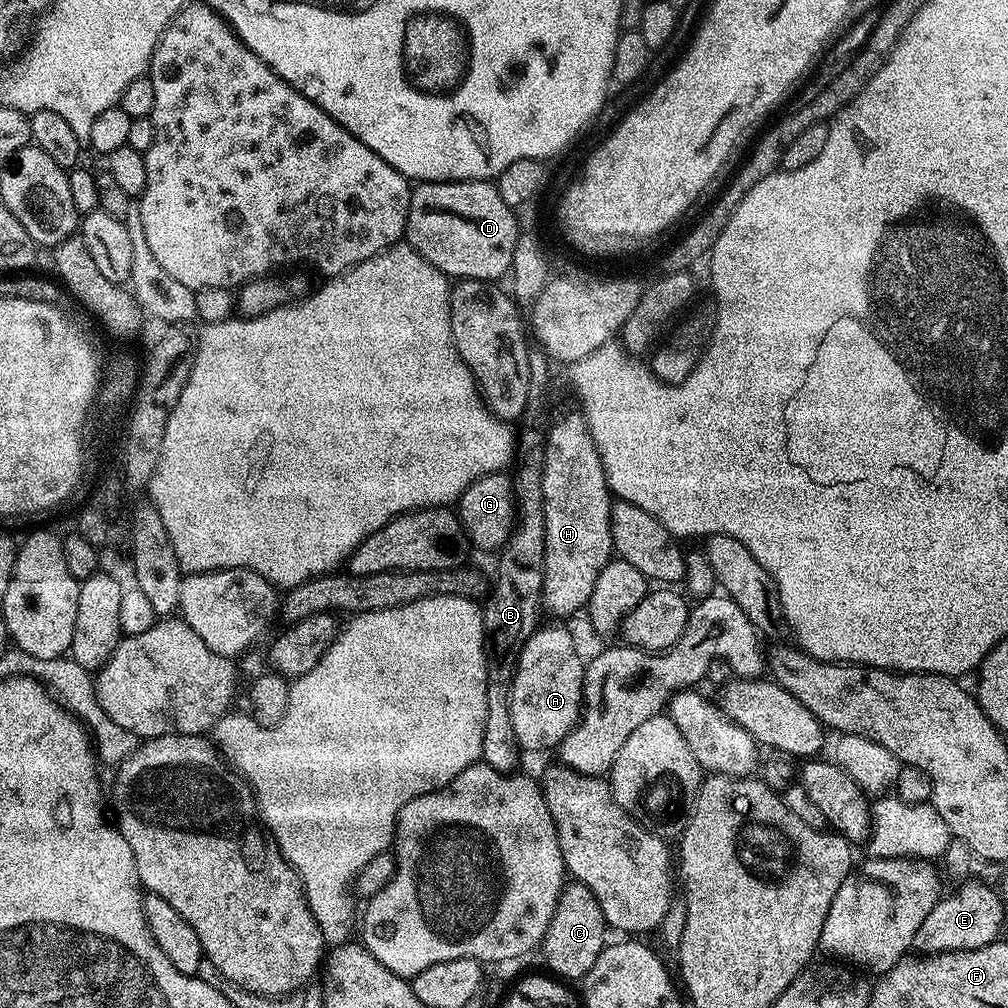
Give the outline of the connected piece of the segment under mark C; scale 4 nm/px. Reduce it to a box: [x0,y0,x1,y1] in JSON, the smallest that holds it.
[542,883,606,981]

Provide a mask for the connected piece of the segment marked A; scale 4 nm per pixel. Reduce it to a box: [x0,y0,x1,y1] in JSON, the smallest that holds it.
[510,626,585,753]

